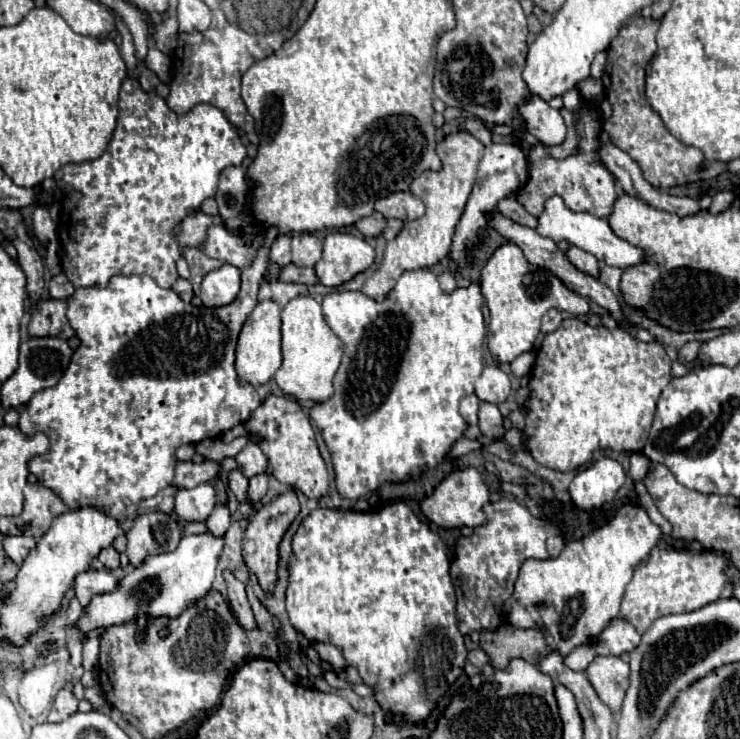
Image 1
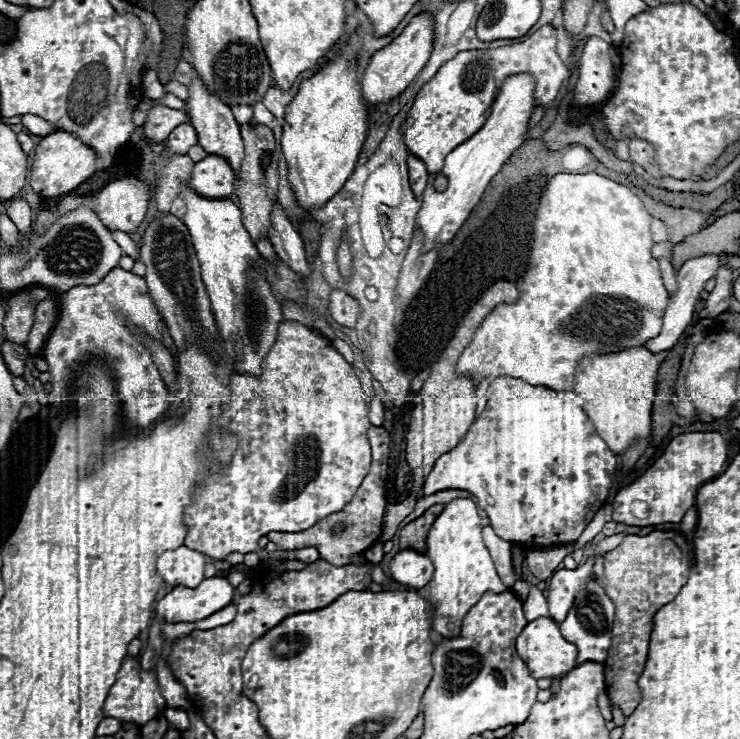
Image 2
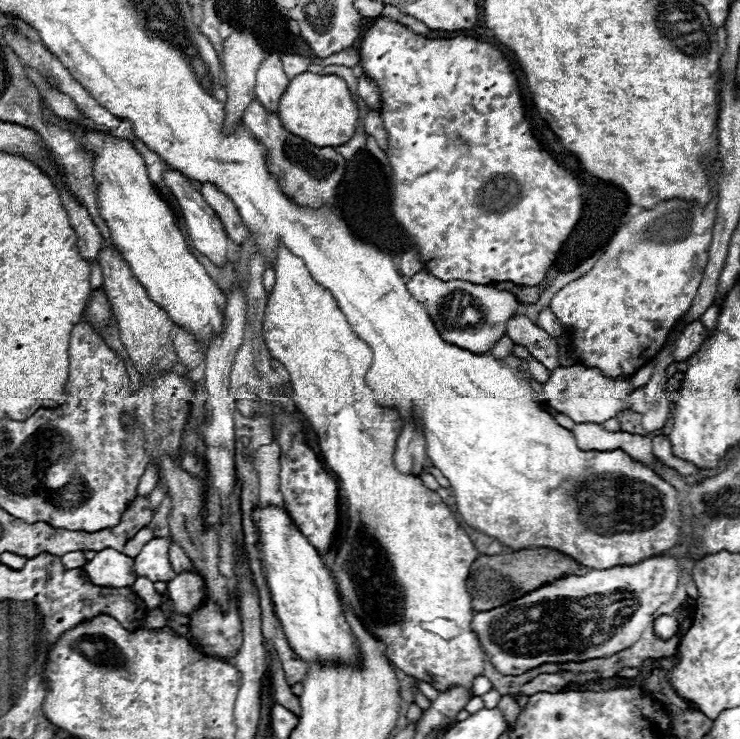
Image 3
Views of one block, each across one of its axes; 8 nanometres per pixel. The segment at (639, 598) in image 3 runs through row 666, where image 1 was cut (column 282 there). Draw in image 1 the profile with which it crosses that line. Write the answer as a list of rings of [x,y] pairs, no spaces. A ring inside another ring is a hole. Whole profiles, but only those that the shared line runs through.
[[[286,492],[280,494],[272,504],[262,506],[248,524],[248,530],[244,534],[242,540],[242,552],[244,552],[244,560],[250,572],[254,572],[258,576],[260,586],[270,594],[276,582],[276,568],[278,568],[278,542],[282,540],[284,532],[288,530],[288,526],[292,524],[292,520],[298,516],[300,512],[300,502],[296,498],[294,492]]]

